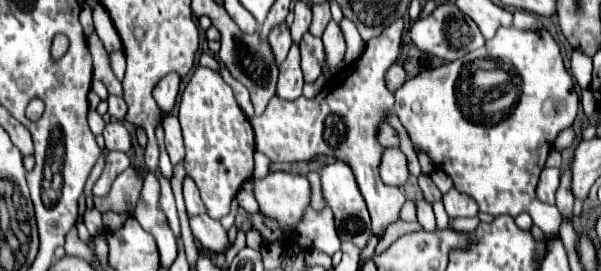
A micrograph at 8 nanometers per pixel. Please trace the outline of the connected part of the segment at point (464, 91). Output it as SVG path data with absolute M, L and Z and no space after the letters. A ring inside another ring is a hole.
M501 27L497 35L485 43L483 49L465 55L453 63L441 65L437 69L429 69L419 73L417 77L407 79L407 83L395 91L395 111L401 119L403 127L409 131L409 137L415 147L423 147L433 163L443 169L451 179L455 189L471 195L479 211L499 215L517 217L521 211L527 211L533 223L547 235L557 237L561 225L561 213L553 205L537 203L535 187L539 181L539 173L545 167L545 159L551 151L553 139L561 129L573 125L579 107L579 97L575 91L575 81L571 73L563 65L563 57L559 45L551 37L549 31L521 31L515 27ZM477 59L491 59L495 63L503 63L511 75L519 75L517 89L511 87L513 93L499 91L477 91L471 85L473 69L471 63Z

